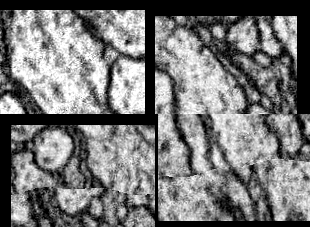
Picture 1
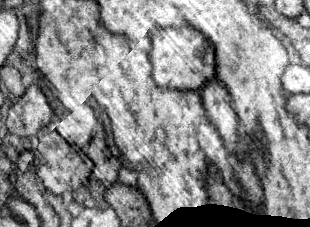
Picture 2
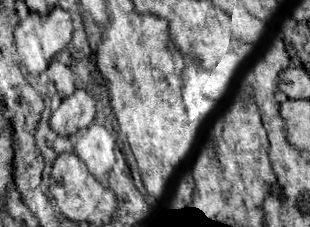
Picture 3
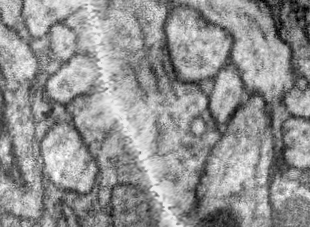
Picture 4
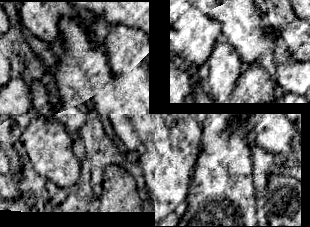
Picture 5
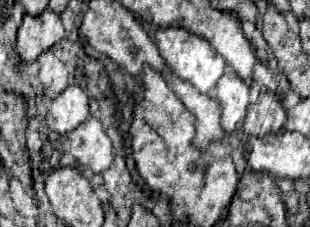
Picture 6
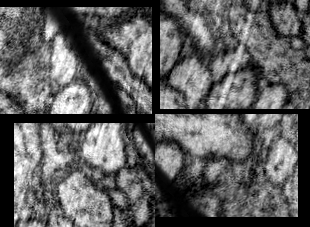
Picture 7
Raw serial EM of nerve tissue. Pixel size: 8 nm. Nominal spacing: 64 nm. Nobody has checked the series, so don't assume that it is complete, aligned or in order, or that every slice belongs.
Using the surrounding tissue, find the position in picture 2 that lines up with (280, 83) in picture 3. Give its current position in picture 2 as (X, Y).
(277, 79)

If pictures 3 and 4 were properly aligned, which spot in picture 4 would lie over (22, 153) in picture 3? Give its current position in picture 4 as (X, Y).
(15, 118)

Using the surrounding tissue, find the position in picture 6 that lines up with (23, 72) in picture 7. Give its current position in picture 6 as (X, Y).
(19, 80)

